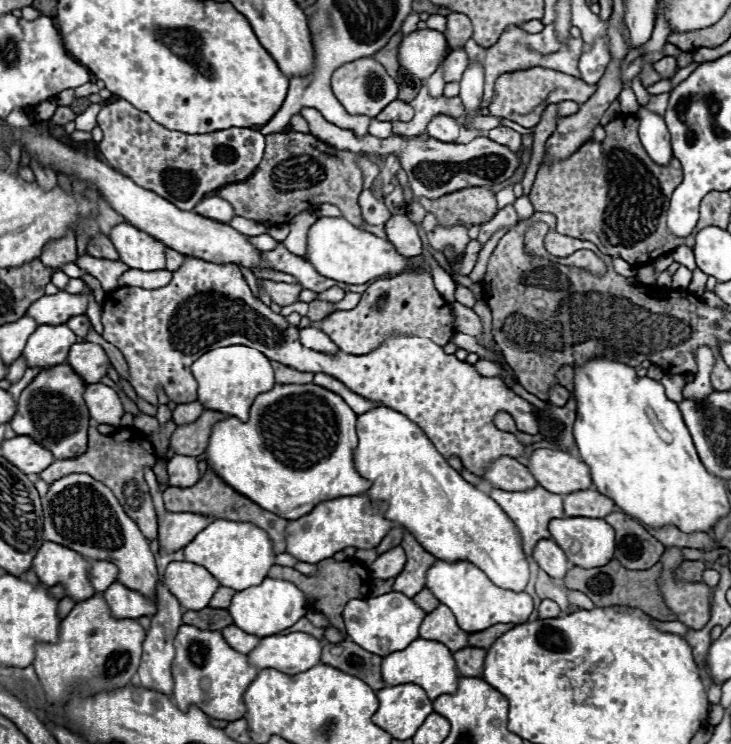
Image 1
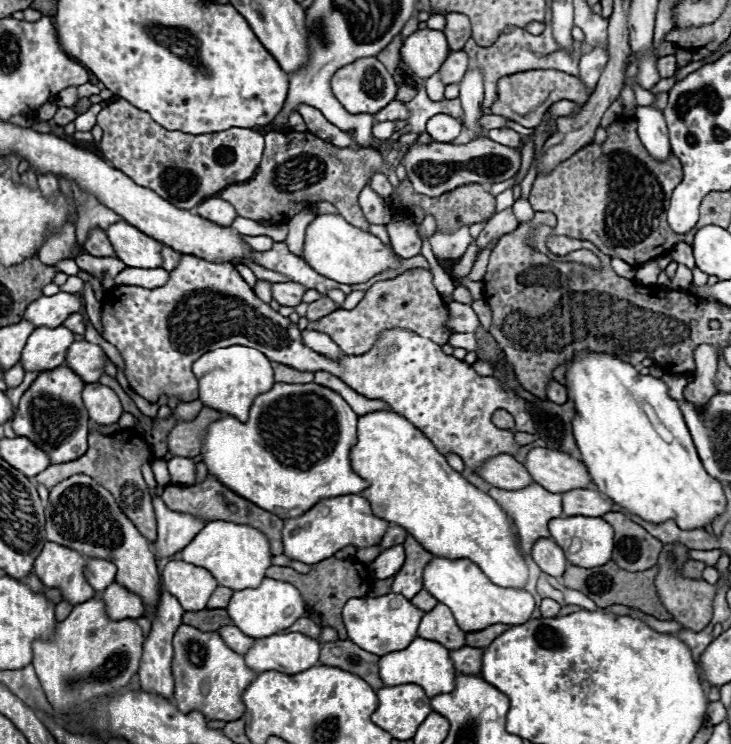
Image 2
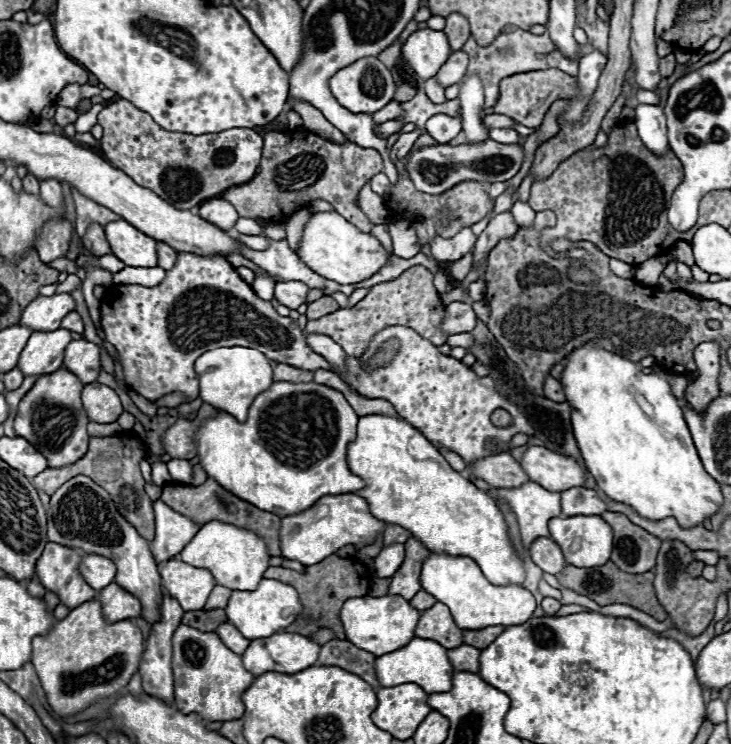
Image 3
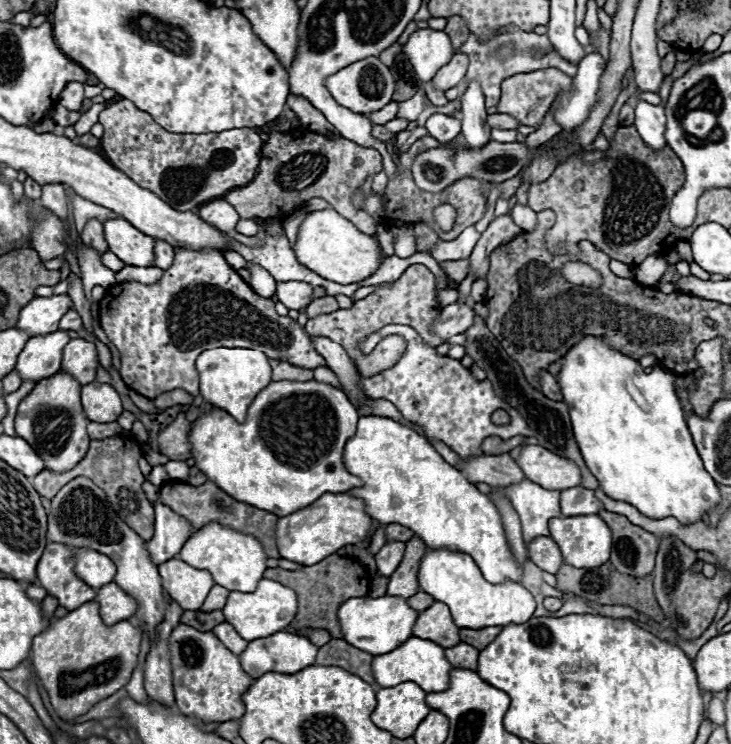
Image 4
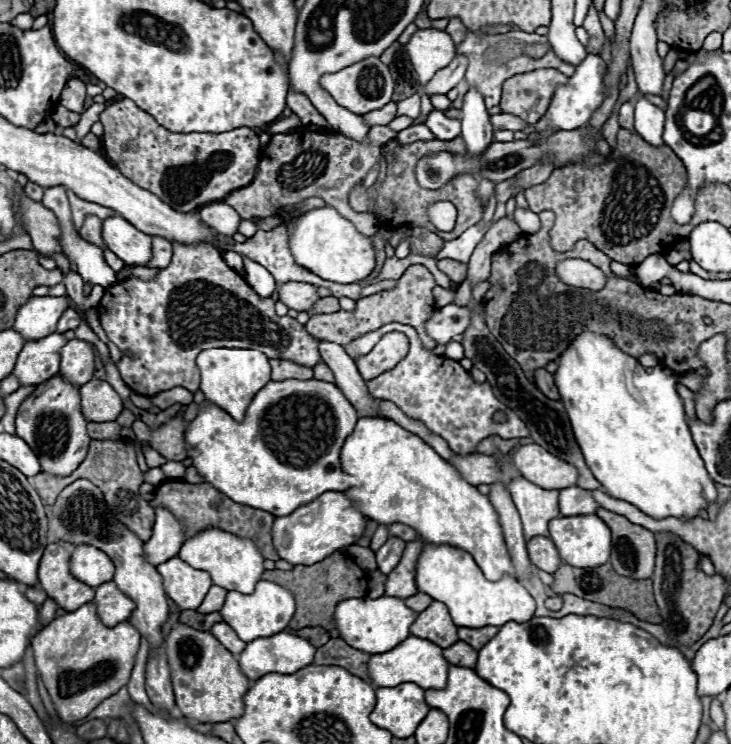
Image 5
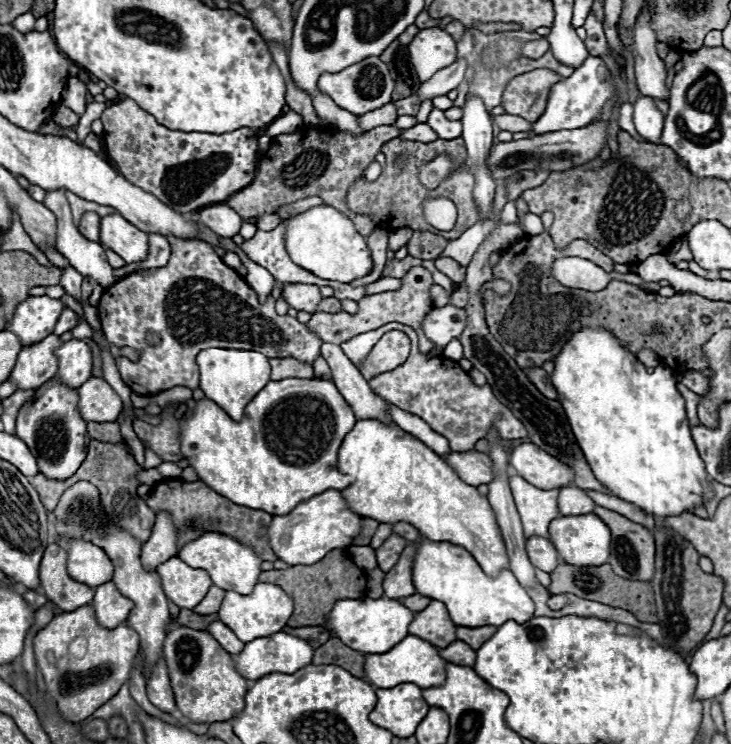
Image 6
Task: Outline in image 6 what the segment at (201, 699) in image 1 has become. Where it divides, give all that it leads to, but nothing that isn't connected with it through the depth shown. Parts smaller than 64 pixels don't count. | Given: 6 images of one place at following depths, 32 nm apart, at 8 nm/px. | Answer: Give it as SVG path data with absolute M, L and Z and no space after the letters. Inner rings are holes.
M186 626L170 630L164 640L164 656L176 694L176 706L186 718L198 724L212 724L230 720L244 710L244 692L248 690L248 680L238 674L232 654L226 652L208 632Z

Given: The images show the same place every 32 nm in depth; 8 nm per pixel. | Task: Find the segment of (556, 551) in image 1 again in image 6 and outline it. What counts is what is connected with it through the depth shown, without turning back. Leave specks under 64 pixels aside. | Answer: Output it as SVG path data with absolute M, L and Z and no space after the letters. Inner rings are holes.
M532 536L532 540L526 540L526 552L528 552L530 562L544 572L552 572L560 564L554 544L546 538Z

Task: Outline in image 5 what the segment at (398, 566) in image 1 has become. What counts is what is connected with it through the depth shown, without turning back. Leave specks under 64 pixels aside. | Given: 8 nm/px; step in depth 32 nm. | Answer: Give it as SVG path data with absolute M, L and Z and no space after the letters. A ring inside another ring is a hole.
M388 538L388 542L376 552L378 570L382 574L390 574L398 566L398 562L402 558L402 552L404 552L404 546L406 546L404 540L400 540L400 538Z

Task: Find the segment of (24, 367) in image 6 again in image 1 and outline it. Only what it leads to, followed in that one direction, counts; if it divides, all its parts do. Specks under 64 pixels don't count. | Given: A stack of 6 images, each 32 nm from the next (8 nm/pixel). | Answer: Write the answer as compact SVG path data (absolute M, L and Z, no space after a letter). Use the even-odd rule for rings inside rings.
M66 324L38 326L36 332L28 338L24 356L28 366L50 368L66 362L70 346L76 342L78 342L76 334Z

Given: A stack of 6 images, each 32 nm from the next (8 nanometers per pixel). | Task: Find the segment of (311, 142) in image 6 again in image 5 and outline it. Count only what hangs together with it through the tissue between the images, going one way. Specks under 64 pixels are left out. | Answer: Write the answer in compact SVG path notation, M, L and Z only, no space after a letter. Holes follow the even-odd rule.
M374 126L368 132L370 142L364 144L348 140L342 134L328 136L304 128L288 134L272 134L270 142L262 150L262 160L254 180L248 186L230 192L224 202L230 204L244 220L250 220L276 216L286 206L294 206L306 198L318 196L326 200L328 206L336 208L344 218L354 222L354 226L362 234L372 236L378 230L376 218L372 214L360 214L352 210L348 204L348 196L352 188L358 186L374 166L380 166L380 144L396 138L396 134L398 132L390 130L388 126Z

